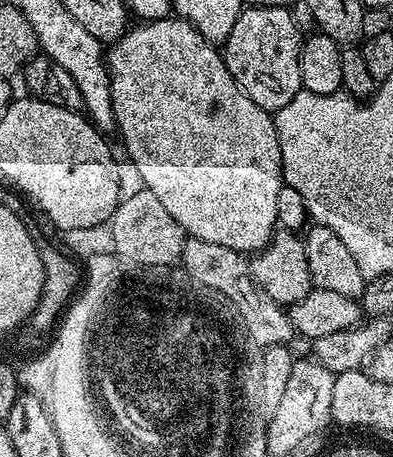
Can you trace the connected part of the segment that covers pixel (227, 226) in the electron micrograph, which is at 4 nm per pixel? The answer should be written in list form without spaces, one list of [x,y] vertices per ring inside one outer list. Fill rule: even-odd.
[[[169,17],[137,22],[131,29],[125,31],[118,42],[107,48],[106,62],[116,127],[124,138],[124,147],[128,150],[141,181],[144,182],[141,184],[147,191],[154,193],[158,201],[162,201],[162,206],[168,210],[170,217],[174,217],[174,221],[178,221],[185,235],[193,240],[210,241],[210,245],[226,245],[226,249],[234,249],[241,253],[261,251],[272,240],[273,231],[277,230],[278,189],[285,186],[276,121],[269,112],[254,105],[254,101],[250,101],[250,97],[246,97],[244,90],[236,84],[234,77],[230,77],[230,69],[226,69],[223,54],[213,44],[207,43],[202,33],[198,33],[198,29],[191,27],[184,19]]]

